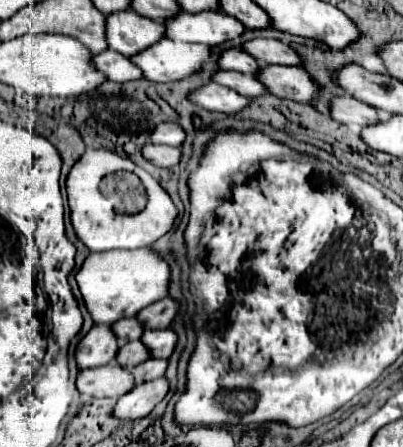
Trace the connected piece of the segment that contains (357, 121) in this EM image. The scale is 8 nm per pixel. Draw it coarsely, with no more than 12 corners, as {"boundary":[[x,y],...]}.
{"boundary":[[339,93],[331,99],[331,119],[359,129],[379,121],[363,101]]}

